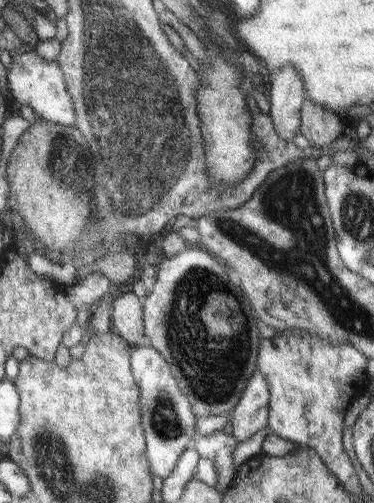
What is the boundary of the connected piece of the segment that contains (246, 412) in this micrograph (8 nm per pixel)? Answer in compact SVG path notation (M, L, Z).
M255 371L239 398L238 405L231 411L233 434L241 443L254 437L260 429L268 425L270 417L270 387L266 377Z

